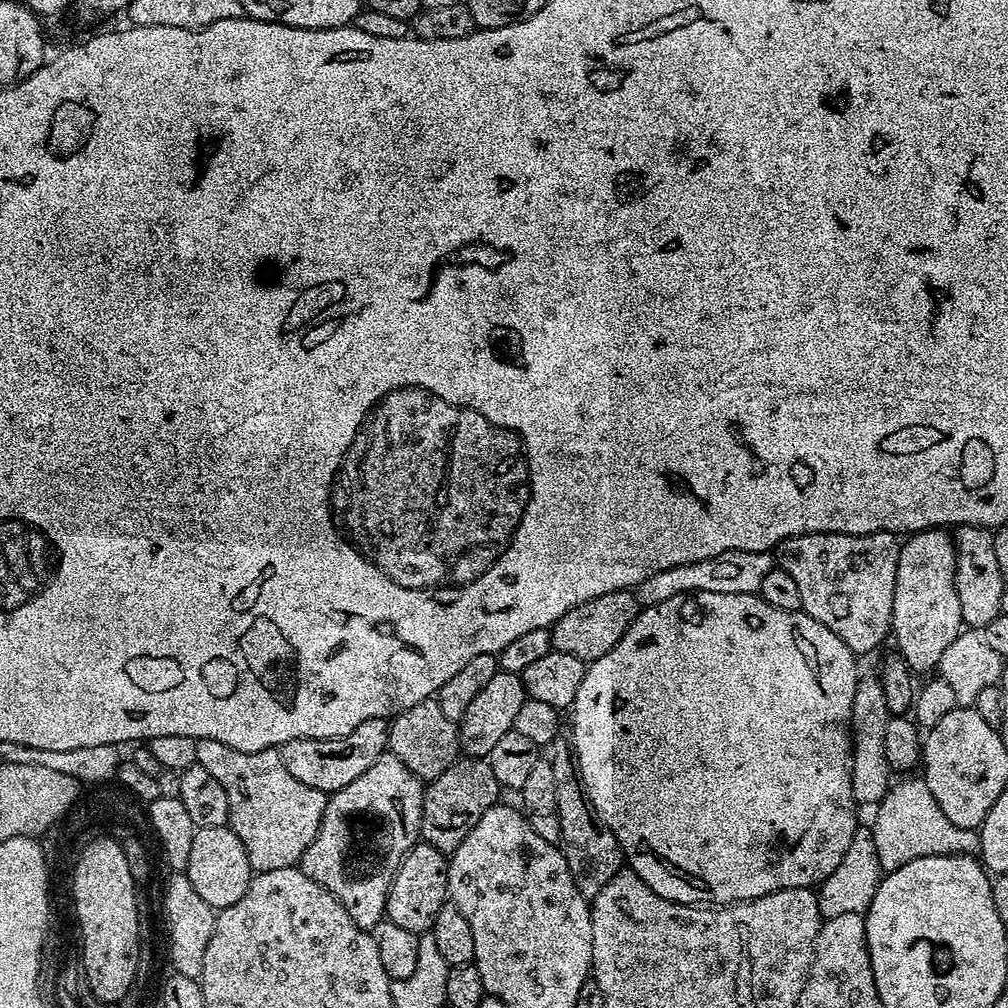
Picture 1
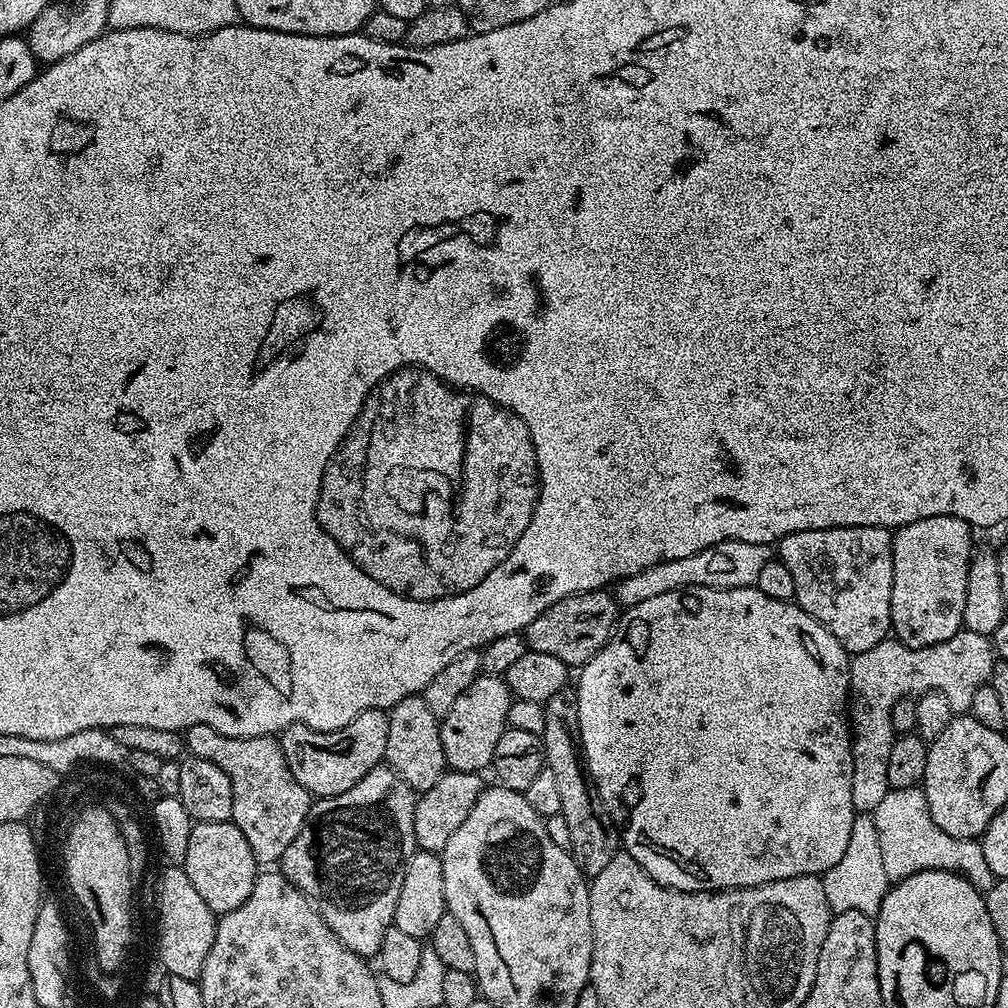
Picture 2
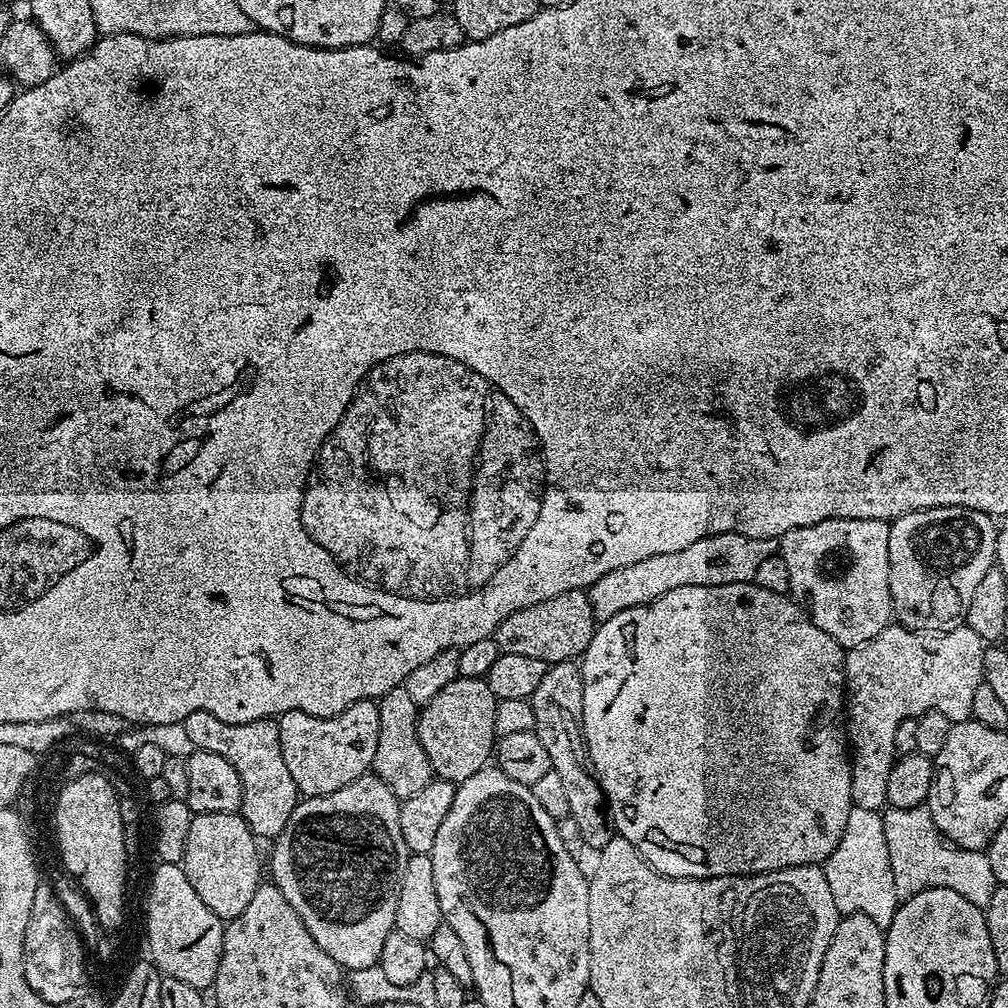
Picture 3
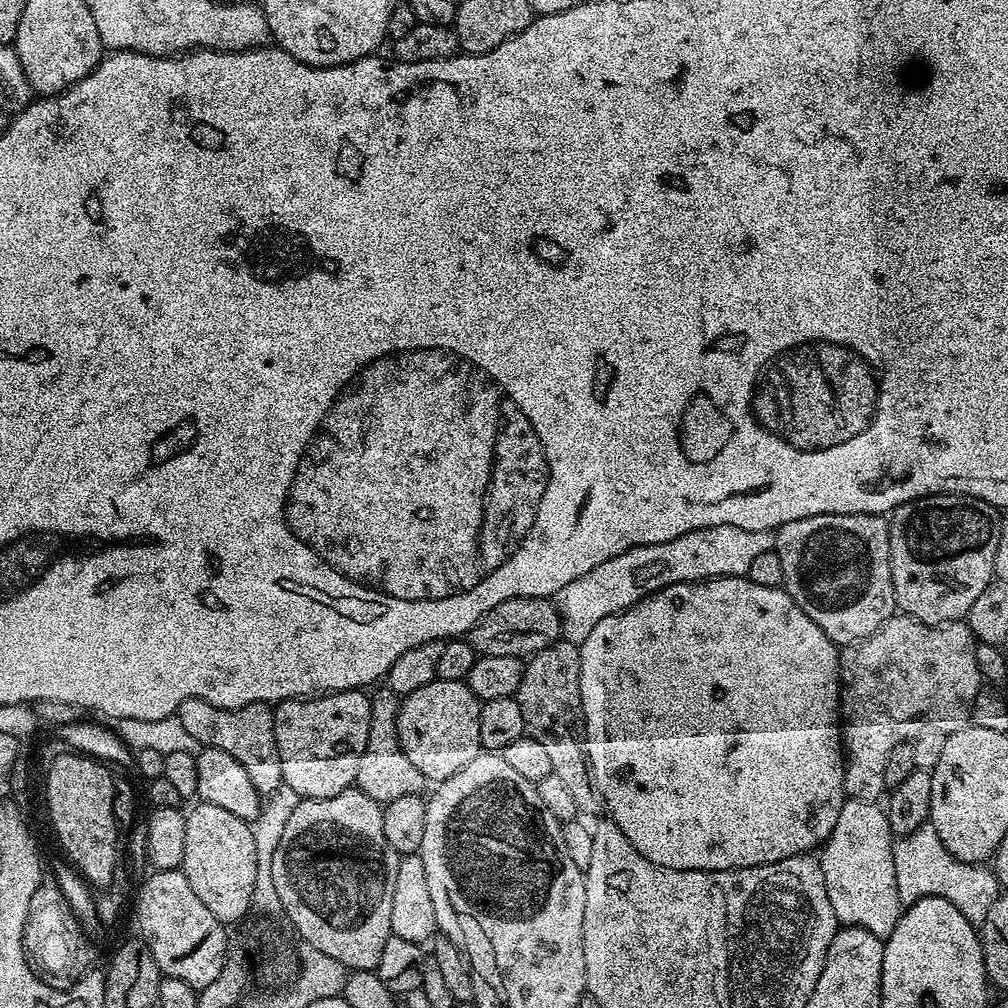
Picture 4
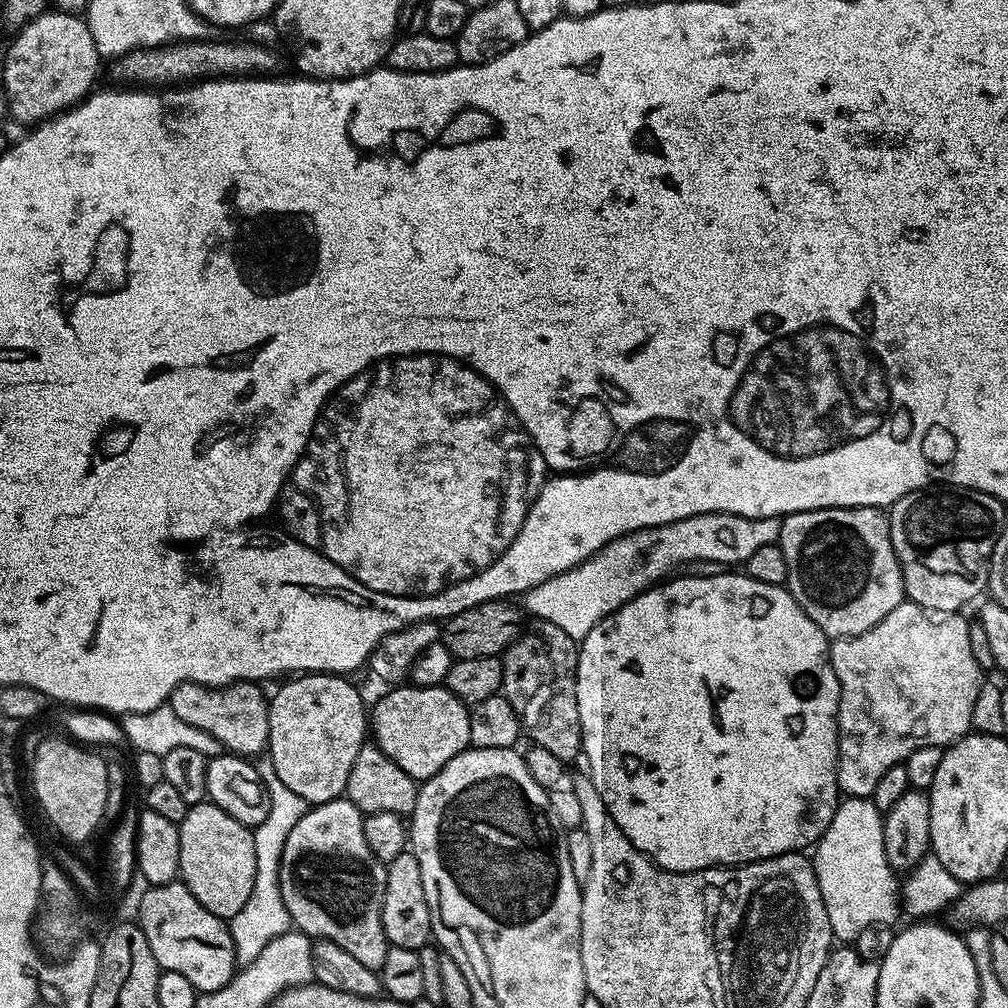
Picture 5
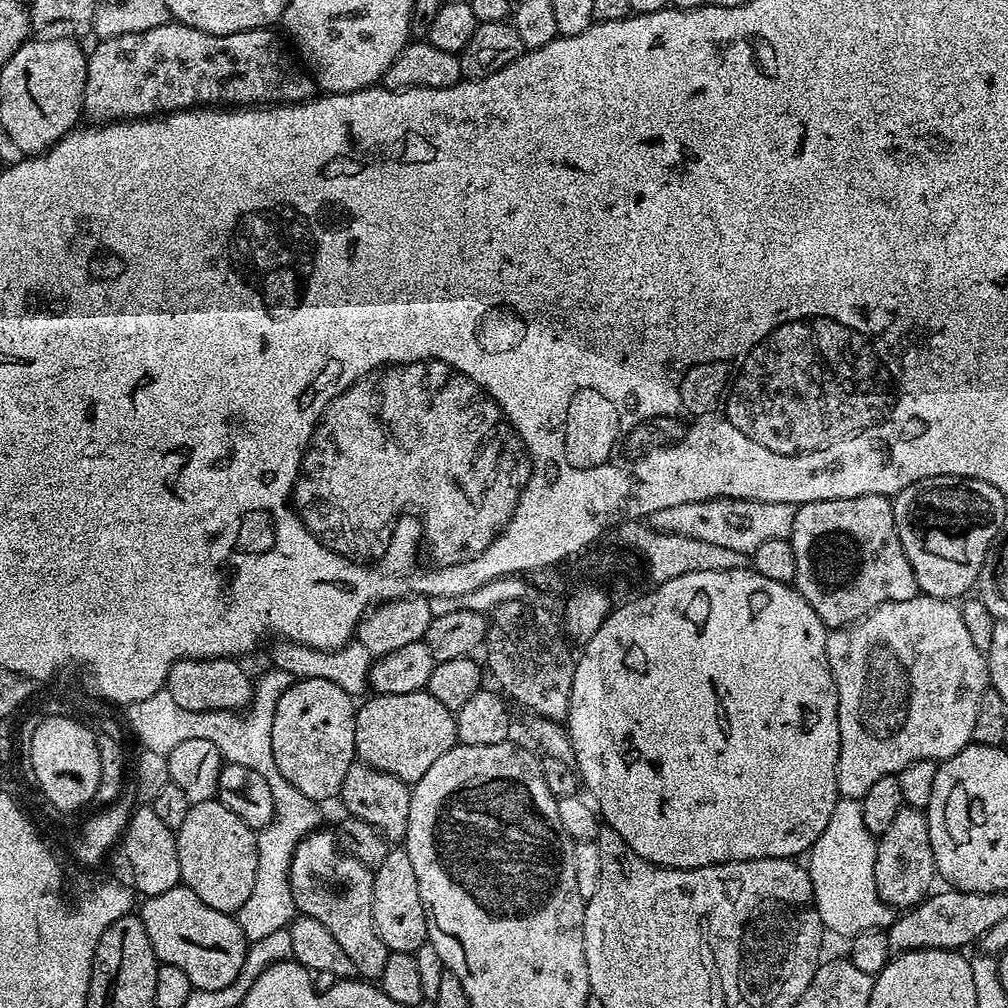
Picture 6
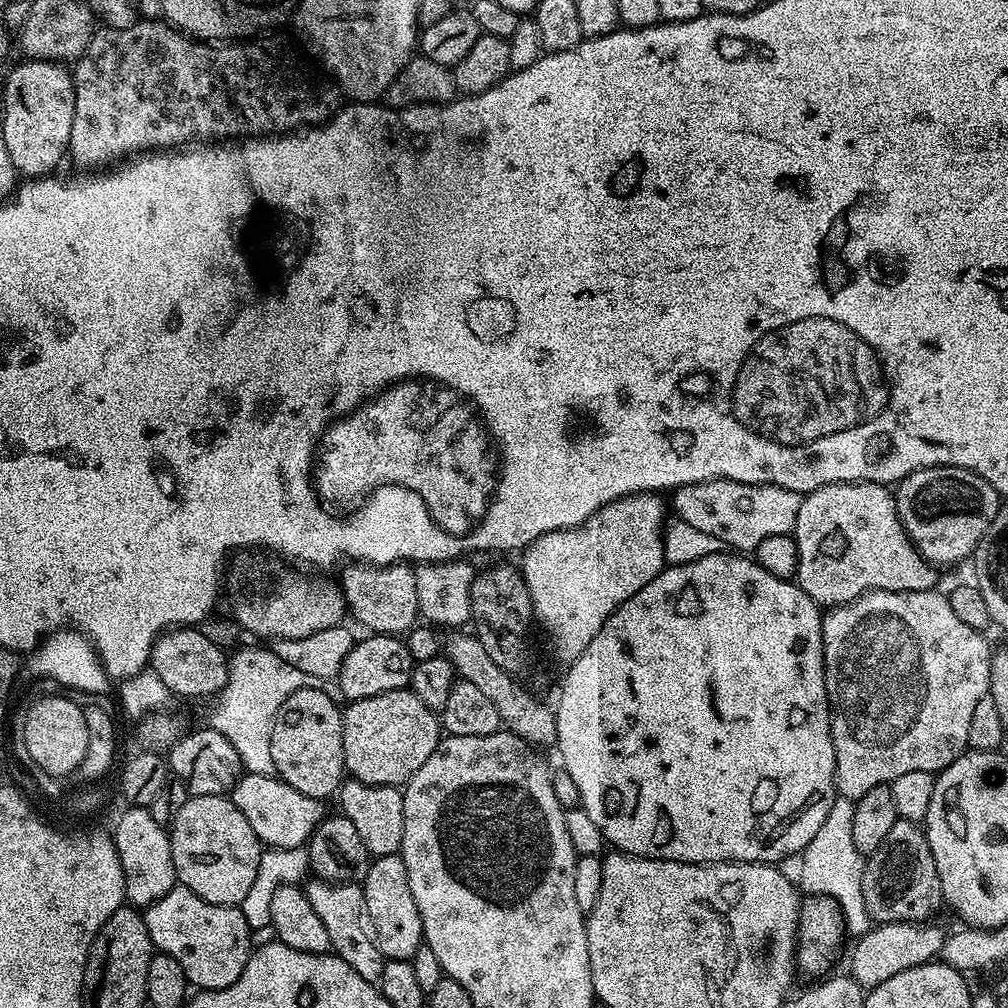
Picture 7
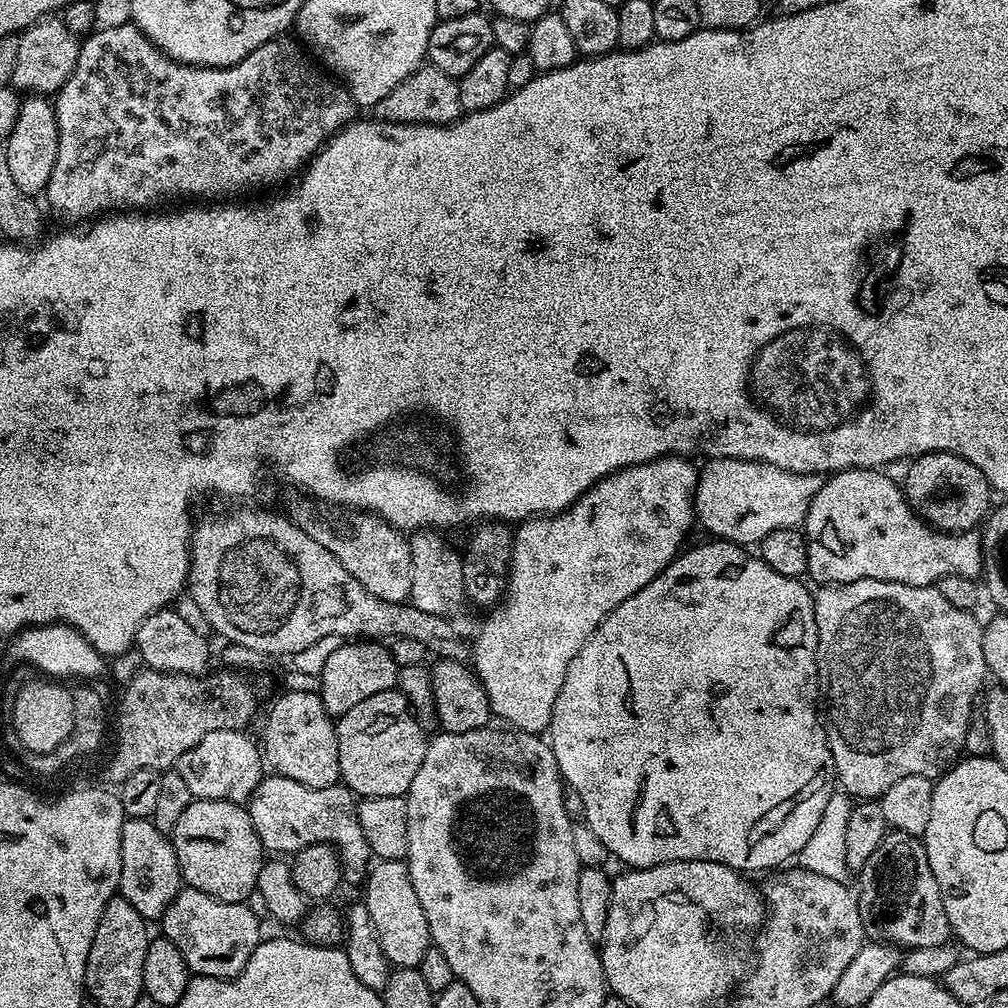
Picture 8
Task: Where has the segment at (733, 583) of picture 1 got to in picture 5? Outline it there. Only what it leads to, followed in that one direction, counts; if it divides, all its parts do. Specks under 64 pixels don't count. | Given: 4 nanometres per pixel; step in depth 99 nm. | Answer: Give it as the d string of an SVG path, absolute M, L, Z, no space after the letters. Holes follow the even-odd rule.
M725 512L694 514L694 518L682 518L678 522L619 536L575 568L554 574L523 593L522 608L532 618L558 626L558 630L579 642L602 622L602 618L614 614L614 610L680 570L675 568L696 563L740 566L750 554L762 546L777 543L779 538L780 520L777 518L742 518Z

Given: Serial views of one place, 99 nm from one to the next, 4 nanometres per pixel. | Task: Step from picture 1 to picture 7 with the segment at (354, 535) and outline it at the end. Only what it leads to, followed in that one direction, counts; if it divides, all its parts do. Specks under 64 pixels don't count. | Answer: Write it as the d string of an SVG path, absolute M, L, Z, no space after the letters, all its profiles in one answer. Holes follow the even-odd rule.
M405 380L394 384L337 420L324 433L314 464L316 495L329 509L352 514L376 489L402 486L422 497L433 522L452 538L467 537L479 525L496 494L497 483L498 452L485 421L459 392L435 380Z

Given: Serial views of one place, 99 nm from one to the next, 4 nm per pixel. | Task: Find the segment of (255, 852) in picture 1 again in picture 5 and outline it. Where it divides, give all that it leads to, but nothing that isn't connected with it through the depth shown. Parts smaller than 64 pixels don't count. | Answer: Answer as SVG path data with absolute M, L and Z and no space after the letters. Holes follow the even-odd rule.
M250 680L228 684L225 688L180 684L172 691L166 704L174 710L174 714L178 714L178 718L182 718L182 722L198 726L198 730L206 730L218 738L221 749L245 758L256 758L267 749L270 734L269 697L266 692L264 696L260 688L263 687L259 683Z

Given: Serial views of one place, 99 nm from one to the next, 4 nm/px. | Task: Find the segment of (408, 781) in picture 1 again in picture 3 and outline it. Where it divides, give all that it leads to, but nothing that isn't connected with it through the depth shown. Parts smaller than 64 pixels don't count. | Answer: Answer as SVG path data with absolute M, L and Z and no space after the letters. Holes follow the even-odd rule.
M365 774L354 782L342 786L342 790L334 790L325 796L309 796L301 799L297 803L296 809L290 814L282 834L275 837L273 843L276 845L272 848L271 883L275 884L278 890L282 890L282 898L286 898L286 902L290 902L290 906L294 906L294 914L298 914L298 918L302 918L302 922L306 926L306 930L310 930L310 936L314 938L314 942L318 942L318 946L322 946L322 950L326 950L326 954L330 954L330 958L334 958L334 962L338 962L341 969L348 972L366 970L370 966L379 964L382 945L386 943L386 938L396 927L400 879L404 863L410 855L406 842L402 838L402 826L398 826L401 803L400 797L392 793L390 786L386 786L386 782L379 780L375 774Z

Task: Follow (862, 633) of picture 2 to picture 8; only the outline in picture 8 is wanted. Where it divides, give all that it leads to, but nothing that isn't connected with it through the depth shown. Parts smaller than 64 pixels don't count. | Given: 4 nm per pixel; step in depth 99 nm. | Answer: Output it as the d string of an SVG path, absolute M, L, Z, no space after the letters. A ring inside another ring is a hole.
M848 468L844 472L829 475L821 483L820 489L814 494L814 498L808 507L808 513L802 525L802 531L808 540L808 571L809 577L817 580L817 585L831 586L834 584L849 584L859 580L885 580L886 582L902 582L906 586L932 586L942 576L970 576L979 577L984 571L984 546L979 531L969 530L967 532L941 532L939 528L932 527L913 512L908 500L904 497L904 489L899 483L896 484L888 476L883 476L883 471L875 468Z

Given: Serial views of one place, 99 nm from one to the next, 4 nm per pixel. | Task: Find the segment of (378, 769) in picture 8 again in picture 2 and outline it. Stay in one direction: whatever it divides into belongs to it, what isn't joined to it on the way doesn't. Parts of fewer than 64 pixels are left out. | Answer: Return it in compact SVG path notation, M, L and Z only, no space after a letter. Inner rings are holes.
M477 676L443 713L440 720L440 745L444 763L453 772L483 773L494 758L494 746L508 727L508 711L514 697L503 676Z

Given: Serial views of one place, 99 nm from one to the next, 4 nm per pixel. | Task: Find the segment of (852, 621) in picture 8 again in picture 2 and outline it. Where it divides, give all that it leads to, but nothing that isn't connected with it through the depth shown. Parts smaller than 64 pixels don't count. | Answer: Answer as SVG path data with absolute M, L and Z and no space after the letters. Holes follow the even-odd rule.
M967 630L956 632L954 638L929 648L908 648L899 640L889 638L851 657L848 683L854 774L850 782L850 798L857 813L872 813L888 793L886 765L890 762L890 746L894 739L891 718L894 702L903 696L915 698L926 692L941 692L950 698L953 713L967 713L974 690L991 681L993 663L991 639Z

